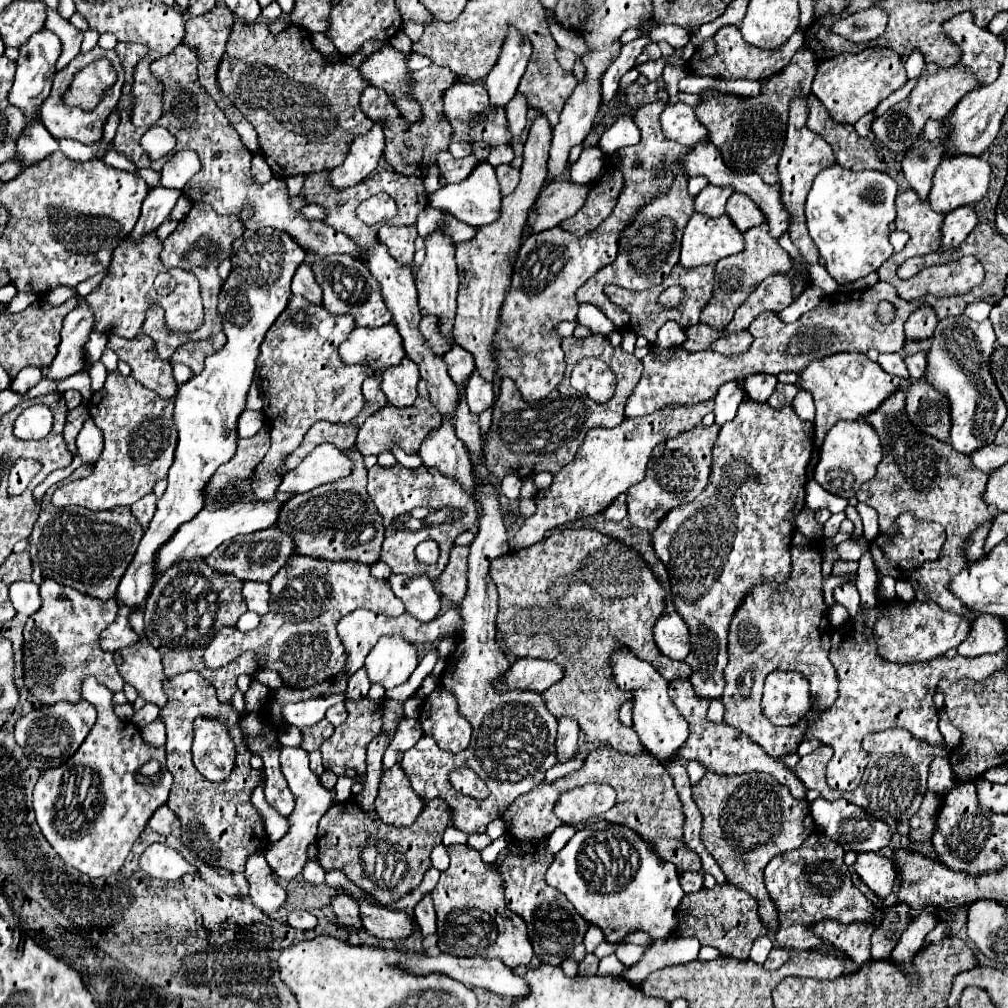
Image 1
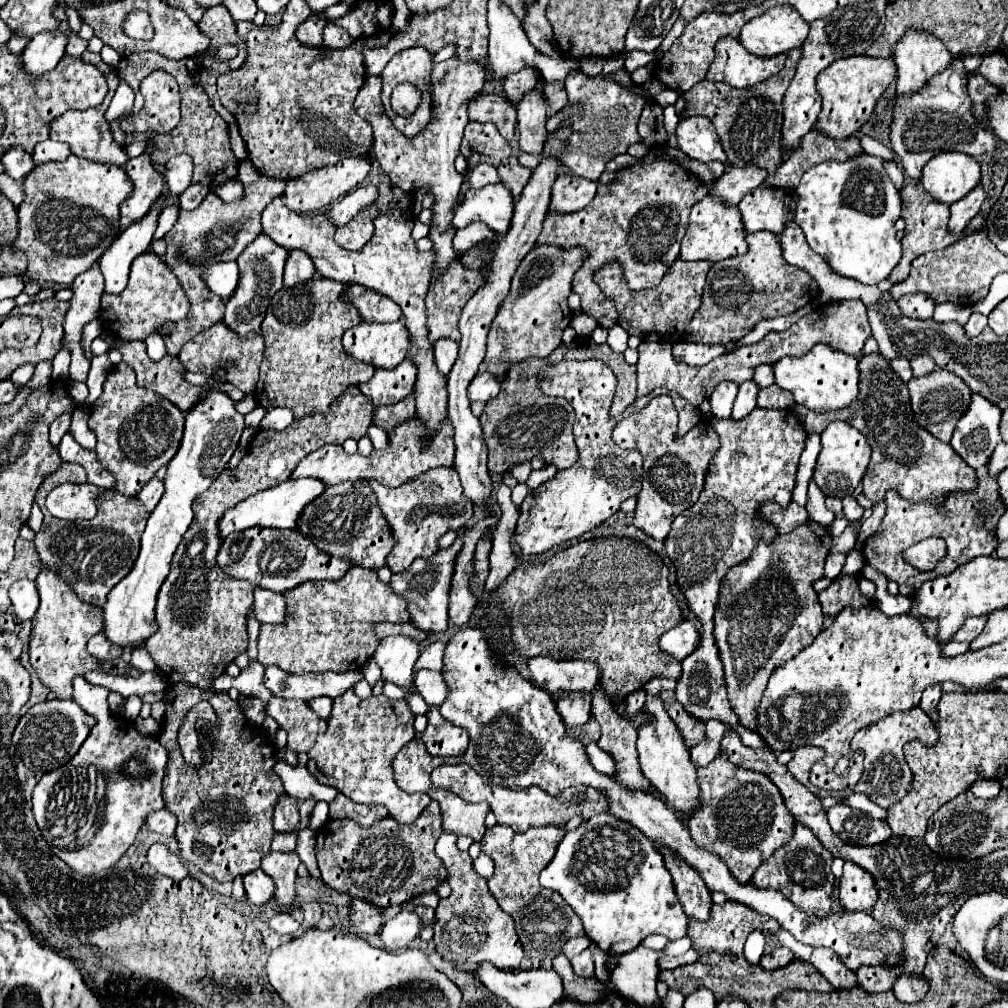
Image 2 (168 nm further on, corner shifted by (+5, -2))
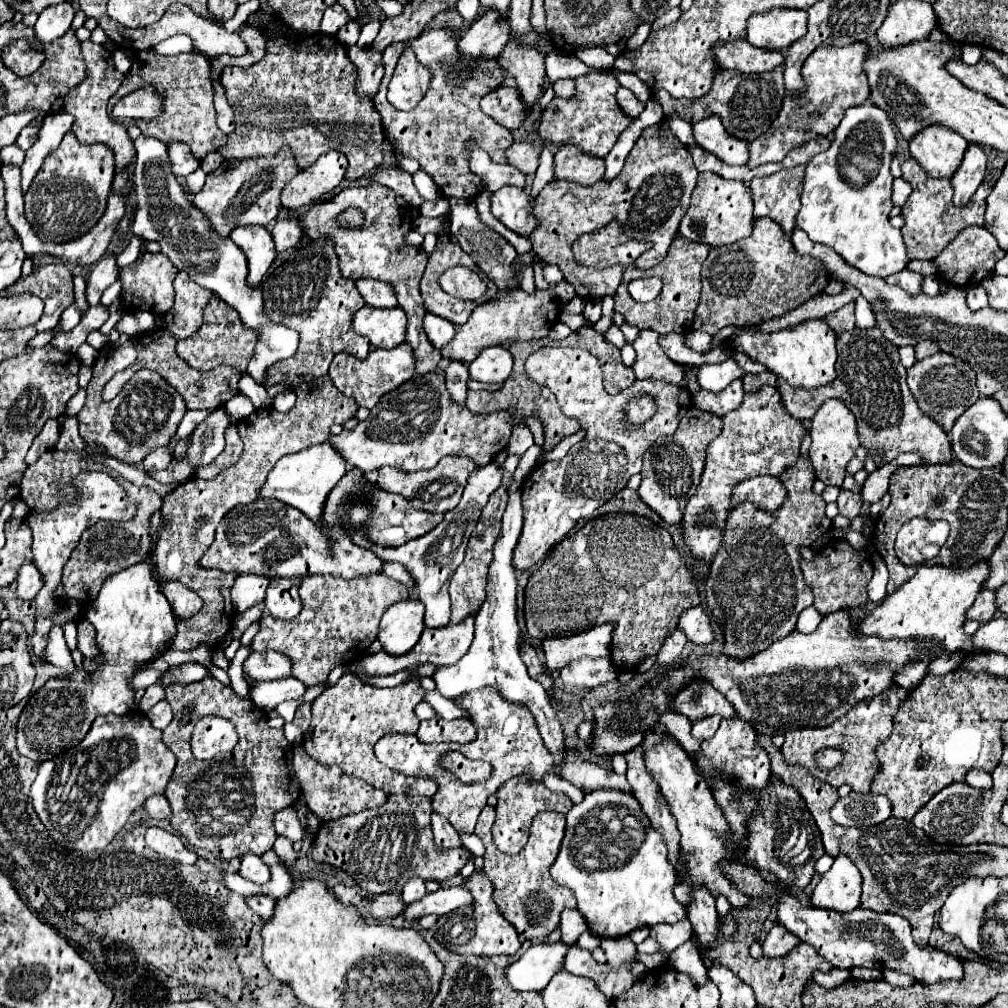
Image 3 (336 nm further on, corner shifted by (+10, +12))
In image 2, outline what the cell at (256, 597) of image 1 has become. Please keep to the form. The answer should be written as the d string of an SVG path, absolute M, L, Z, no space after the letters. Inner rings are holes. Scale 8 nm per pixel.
M254 589L254 615L260 623L284 623L286 619L286 599L274 591Z

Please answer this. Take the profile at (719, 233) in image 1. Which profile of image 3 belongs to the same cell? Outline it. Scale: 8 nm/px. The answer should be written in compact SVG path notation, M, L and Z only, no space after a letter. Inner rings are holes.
M701 173L693 189L691 205L681 219L679 233L689 241L701 241L711 247L731 245L753 231L753 201L749 187L741 181L727 181L715 173Z

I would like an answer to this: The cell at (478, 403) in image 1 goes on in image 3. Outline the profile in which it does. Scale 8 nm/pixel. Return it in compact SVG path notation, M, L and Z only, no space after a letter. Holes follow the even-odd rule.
M487 347L473 363L469 363L469 375L481 383L503 383L513 367L513 357L507 347Z

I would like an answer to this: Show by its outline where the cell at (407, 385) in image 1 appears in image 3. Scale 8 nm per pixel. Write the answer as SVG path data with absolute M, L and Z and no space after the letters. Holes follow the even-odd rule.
M401 343L393 349L371 349L369 357L359 361L353 355L347 353L337 353L331 367L329 367L329 377L333 379L335 387L341 389L343 395L353 397L359 407L373 409L375 403L381 399L381 395L397 389L401 383L409 381L413 377L413 349L409 343Z

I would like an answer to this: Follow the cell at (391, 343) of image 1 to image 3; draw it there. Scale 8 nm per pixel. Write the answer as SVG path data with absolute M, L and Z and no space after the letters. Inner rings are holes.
M365 305L353 315L353 331L367 337L377 349L393 349L403 343L405 325L405 311L401 307L373 309Z

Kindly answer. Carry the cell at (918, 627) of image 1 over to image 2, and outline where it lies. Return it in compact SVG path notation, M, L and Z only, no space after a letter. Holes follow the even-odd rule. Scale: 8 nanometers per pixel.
M980 615L980 617L970 617L964 625L962 631L958 631L958 635L954 635L954 641L964 641L964 643L972 643L984 629L988 615Z

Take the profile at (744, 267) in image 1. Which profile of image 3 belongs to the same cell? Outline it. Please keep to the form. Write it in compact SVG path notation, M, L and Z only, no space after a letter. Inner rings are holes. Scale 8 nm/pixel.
M757 219L753 233L731 247L713 247L701 271L701 299L693 317L693 329L715 335L725 325L755 325L799 307L823 291L829 273L821 261L797 255L789 237L771 219Z

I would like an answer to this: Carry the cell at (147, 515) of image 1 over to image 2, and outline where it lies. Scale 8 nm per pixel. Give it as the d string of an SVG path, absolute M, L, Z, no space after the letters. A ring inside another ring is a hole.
M152 477L152 479L142 487L142 491L138 493L138 499L142 499L142 503L146 505L148 511L152 511L152 509L158 505L162 493L164 493L164 483L162 483L162 479Z

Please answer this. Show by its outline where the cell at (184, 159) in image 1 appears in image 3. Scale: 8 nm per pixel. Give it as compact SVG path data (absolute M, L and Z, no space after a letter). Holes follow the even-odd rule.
M171 143L169 145L169 161L171 161L171 171L177 177L187 177L199 167L199 161L191 155L189 145L185 143Z

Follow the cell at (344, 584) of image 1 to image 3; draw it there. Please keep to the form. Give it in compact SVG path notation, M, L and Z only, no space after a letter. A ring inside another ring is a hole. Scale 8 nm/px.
M369 573L369 577L339 579L329 575L305 577L299 585L303 609L289 621L263 615L259 631L253 637L253 651L279 651L293 661L293 677L305 685L323 683L337 665L347 665L365 655L367 647L375 641L379 621L389 605L409 599L407 587L389 579L383 573Z

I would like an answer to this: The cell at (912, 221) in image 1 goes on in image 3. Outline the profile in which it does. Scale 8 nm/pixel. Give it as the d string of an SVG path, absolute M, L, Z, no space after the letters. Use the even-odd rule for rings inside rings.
M909 159L901 165L903 179L911 183L913 193L903 205L903 241L907 247L907 257L909 259L933 259L937 253L965 227L969 225L983 225L983 213L985 213L985 199L991 193L991 183L983 181L983 185L975 191L973 199L963 205L963 207L953 207L953 187L949 179L933 179L931 177L931 187L929 187L929 177L921 169L921 165L915 159Z

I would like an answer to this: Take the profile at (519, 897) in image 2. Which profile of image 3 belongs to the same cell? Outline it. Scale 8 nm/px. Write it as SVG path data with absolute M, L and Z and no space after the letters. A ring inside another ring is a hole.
M485 807L479 815L475 835L483 841L487 853L485 853L485 873L493 883L493 899L503 913L503 917L517 929L519 937L523 939L537 939L545 941L547 935L557 929L559 925L559 915L563 909L575 909L575 897L569 889L557 885L551 875L549 867L553 865L559 845L563 839L563 829L565 829L565 815L561 821L561 813L537 813L531 823L531 833L527 845L521 849L517 855L507 855L501 853L491 839L491 825L495 823L495 809Z

